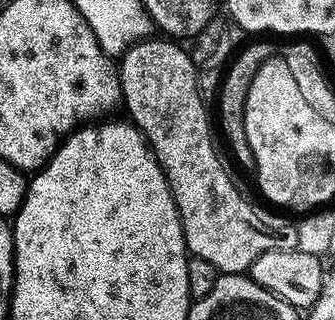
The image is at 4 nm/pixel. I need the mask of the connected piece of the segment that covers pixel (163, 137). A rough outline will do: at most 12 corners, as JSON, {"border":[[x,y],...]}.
{"border":[[156,37],[119,61],[186,250],[245,273],[277,233],[217,158],[199,71]]}

